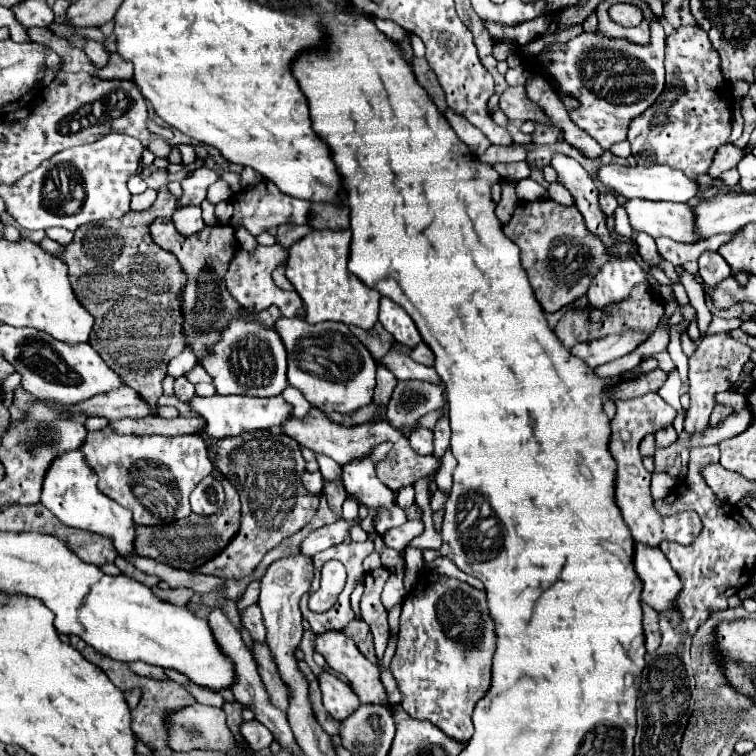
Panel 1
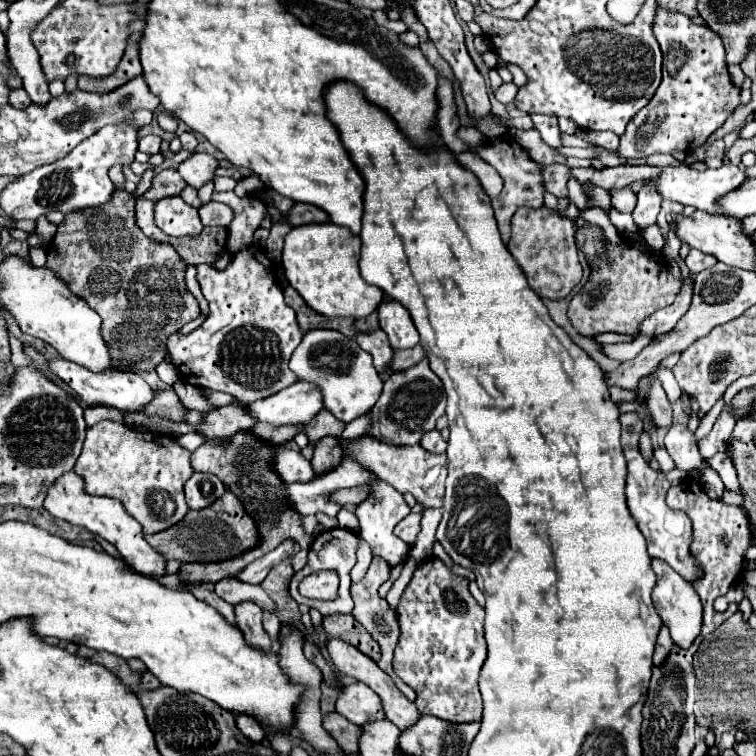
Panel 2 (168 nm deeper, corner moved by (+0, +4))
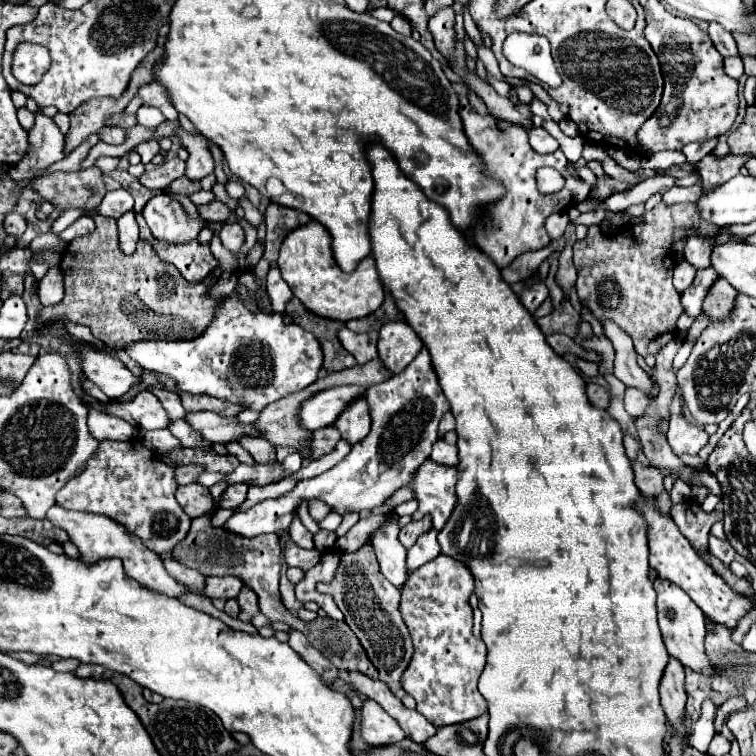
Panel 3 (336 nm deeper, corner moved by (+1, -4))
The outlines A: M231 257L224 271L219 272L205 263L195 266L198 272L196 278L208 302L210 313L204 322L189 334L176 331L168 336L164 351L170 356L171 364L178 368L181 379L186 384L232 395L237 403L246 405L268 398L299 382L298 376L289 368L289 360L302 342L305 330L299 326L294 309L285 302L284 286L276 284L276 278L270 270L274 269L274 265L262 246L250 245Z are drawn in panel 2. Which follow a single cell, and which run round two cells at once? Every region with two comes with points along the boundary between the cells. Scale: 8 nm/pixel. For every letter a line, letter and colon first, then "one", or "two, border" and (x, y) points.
A: one

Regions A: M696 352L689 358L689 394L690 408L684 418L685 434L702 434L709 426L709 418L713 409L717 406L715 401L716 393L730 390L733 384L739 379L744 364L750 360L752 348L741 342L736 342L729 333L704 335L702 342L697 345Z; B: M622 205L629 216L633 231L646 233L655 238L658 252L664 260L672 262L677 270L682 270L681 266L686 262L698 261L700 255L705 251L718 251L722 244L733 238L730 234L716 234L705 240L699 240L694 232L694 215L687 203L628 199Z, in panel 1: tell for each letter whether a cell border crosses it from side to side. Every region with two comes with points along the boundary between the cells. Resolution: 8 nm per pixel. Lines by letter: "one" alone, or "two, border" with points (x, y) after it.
A: one
B: two, border (655, 238), (666, 236), (683, 243), (692, 243), (698, 240)

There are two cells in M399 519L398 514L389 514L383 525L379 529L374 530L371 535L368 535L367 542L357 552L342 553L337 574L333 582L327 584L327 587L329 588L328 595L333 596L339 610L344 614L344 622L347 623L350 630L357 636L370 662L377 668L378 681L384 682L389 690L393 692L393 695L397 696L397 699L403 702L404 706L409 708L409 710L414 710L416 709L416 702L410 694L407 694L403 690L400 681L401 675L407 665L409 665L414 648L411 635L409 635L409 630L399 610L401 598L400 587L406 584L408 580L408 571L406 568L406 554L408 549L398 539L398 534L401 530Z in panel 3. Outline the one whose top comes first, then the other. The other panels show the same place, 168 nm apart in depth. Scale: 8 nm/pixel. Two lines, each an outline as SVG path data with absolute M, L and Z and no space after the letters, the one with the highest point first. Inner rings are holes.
M389 514L383 525L368 535L367 543L372 548L380 566L381 573L398 589L408 580L406 568L406 549L398 539L399 515Z
M366 542L357 552L342 553L337 574L327 587L328 595L333 596L344 614L344 622L357 636L370 662L377 668L378 681L384 682L409 710L416 709L415 700L403 690L400 681L414 652L411 635L399 610L400 589L381 573L372 545Z

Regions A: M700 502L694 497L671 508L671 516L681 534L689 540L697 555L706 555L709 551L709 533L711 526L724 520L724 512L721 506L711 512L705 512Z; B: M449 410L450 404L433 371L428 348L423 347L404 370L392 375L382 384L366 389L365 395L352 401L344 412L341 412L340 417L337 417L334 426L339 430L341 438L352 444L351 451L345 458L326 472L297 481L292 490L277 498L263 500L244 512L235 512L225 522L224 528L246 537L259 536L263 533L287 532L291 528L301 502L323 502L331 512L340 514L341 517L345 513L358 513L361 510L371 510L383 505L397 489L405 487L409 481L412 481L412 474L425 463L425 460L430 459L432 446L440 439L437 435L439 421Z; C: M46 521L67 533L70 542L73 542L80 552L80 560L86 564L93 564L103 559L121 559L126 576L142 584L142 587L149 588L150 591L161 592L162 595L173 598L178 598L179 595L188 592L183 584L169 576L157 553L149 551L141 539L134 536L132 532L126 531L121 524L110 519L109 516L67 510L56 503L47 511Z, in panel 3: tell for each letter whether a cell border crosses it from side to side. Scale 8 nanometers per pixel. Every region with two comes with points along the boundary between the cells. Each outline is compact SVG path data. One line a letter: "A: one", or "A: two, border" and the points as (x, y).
A: one
B: two, border (365, 394), (371, 420), (370, 428), (367, 435), (352, 445)
C: one

